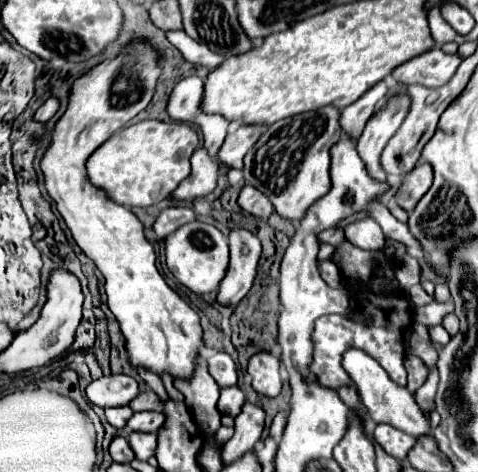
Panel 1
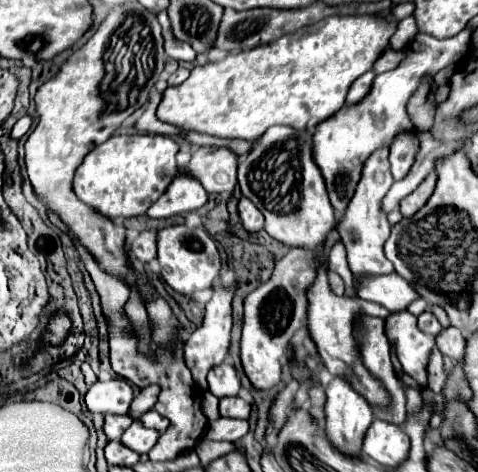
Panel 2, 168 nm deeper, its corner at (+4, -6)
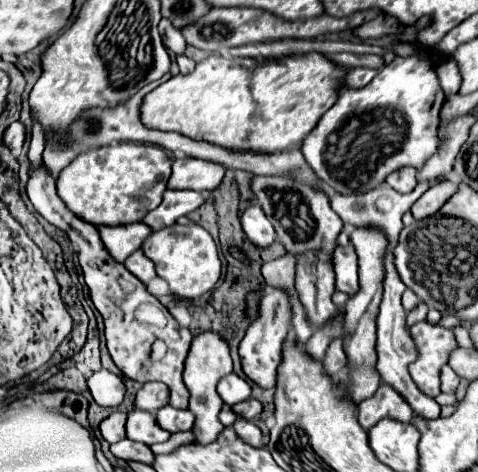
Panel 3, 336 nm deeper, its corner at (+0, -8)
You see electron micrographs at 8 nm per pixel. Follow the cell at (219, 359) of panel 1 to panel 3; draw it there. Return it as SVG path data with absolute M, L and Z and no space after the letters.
M231 372L231 374L227 374L225 378L219 380L217 392L223 398L223 402L231 406L231 404L247 400L251 396L251 386L241 376L237 376L235 372Z

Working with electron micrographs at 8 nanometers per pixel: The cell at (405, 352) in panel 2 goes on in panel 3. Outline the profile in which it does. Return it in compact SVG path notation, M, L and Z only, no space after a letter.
M429 322L413 324L411 338L417 348L417 360L409 364L409 374L423 394L435 398L441 392L441 366L447 362L449 352L457 348L457 340L451 330L443 326L431 326Z

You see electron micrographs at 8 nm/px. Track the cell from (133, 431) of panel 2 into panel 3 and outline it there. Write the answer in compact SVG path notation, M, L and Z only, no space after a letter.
M133 410L127 414L127 438L135 442L143 442L147 446L153 446L157 442L169 440L169 432L159 428L155 422L155 416L151 412Z

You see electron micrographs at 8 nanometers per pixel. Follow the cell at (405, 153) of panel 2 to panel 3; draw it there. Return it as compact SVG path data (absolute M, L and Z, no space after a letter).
M407 166L407 168L399 168L399 170L391 172L385 182L387 182L391 188L395 188L397 192L407 194L407 192L411 192L411 190L415 188L415 184L417 184L417 170L415 170L415 168L409 168L409 166Z

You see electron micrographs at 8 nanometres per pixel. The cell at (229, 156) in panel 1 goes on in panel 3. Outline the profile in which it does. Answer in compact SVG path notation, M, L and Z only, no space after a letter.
M175 158L173 174L169 178L169 188L173 190L197 190L197 192L213 192L225 176L225 168L211 160L201 158Z

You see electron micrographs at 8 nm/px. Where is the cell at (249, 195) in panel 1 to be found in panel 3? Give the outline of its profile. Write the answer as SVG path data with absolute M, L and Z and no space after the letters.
M249 206L241 216L241 226L245 236L257 246L269 246L275 240L275 230L265 218L261 206Z

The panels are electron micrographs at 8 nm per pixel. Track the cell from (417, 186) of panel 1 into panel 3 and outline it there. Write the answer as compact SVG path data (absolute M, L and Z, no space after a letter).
M441 180L439 184L431 186L413 206L411 206L411 214L415 220L421 220L433 212L437 212L437 208L441 208L441 204L445 204L445 200L449 200L449 196L453 196L453 192L457 190L457 184L451 180Z

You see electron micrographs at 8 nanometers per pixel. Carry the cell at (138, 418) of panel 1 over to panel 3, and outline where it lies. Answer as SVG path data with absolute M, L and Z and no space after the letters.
M163 406L157 412L157 424L167 430L167 432L181 432L181 430L191 430L195 416L189 410L175 410L171 406Z

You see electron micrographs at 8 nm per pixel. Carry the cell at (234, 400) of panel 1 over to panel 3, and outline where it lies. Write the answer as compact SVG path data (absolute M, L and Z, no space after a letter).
M249 398L245 402L239 402L235 406L231 406L233 412L239 416L239 418L245 418L245 420L253 420L255 416L261 414L261 402L255 400L255 398Z

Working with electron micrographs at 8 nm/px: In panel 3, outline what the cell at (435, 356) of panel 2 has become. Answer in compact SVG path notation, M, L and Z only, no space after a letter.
M445 364L445 366L441 368L441 392L455 394L457 384L459 384L459 376L449 368L449 364Z

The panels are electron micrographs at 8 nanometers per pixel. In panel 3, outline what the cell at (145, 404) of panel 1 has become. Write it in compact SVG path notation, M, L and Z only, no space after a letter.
M147 382L135 398L135 408L137 410L147 410L155 414L159 408L169 404L169 388L161 382Z

